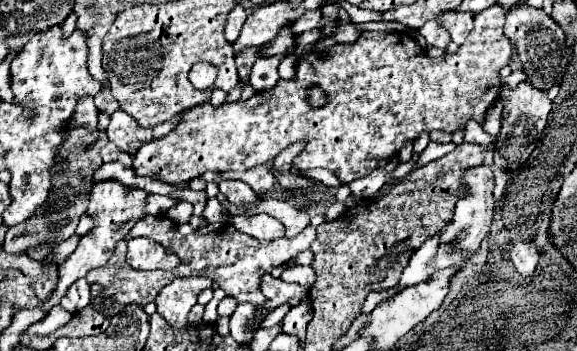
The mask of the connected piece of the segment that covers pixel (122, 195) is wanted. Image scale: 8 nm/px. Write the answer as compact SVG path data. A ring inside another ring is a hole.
M101 181L97 185L93 185L91 189L91 197L89 197L89 207L87 207L87 215L95 219L95 227L81 237L77 249L59 265L59 283L57 283L57 289L53 291L51 299L47 299L47 303L41 303L43 311L49 311L51 307L59 305L61 297L65 295L65 291L69 289L69 285L81 277L87 275L87 271L91 269L97 269L97 267L103 267L109 257L113 255L113 249L115 249L115 243L119 239L123 239L131 227L143 219L143 209L145 209L145 199L147 199L147 193L143 189L129 189L125 185L121 185L119 181Z

